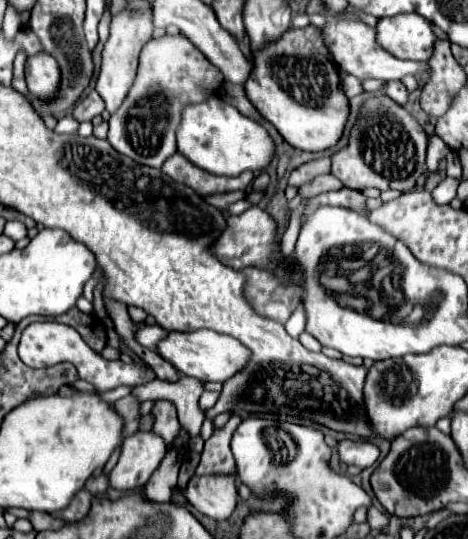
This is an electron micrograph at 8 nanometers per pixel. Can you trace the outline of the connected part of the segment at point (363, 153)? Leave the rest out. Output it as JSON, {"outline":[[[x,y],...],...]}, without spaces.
{"outline":[[[385,94],[369,96],[361,108],[361,116],[351,128],[349,146],[337,152],[331,174],[337,176],[343,186],[353,190],[379,188],[379,190],[401,190],[409,192],[415,188],[417,174],[425,172],[427,134],[417,120],[407,114],[397,102],[391,102]]]}

